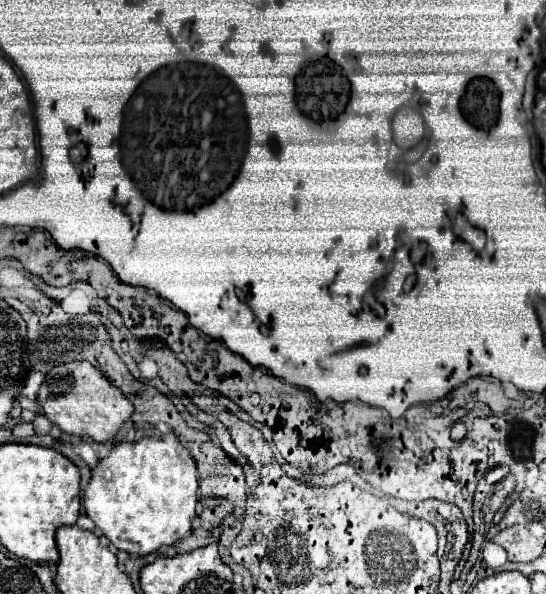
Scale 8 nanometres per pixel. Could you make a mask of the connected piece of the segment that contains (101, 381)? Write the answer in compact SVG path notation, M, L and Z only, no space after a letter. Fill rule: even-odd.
M87 360L55 366L45 376L45 382L39 388L37 400L43 408L43 414L53 424L57 424L63 432L75 434L81 438L87 436L95 442L113 440L119 428L135 412L131 400L125 398L115 384L109 384L109 378L103 372L99 372L99 368L93 368L93 364L89 364Z

